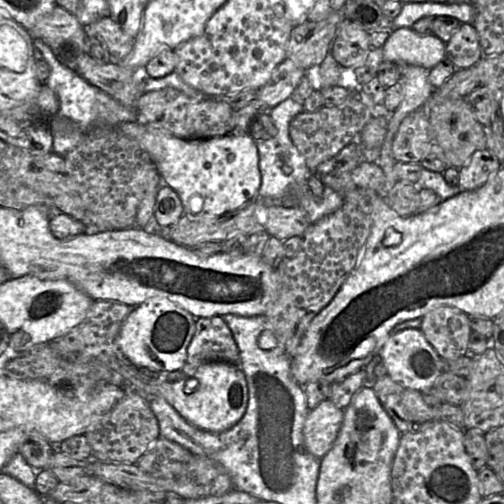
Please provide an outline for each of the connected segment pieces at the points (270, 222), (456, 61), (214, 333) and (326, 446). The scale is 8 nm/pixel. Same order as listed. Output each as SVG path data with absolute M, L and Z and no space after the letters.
M270 206L264 231L284 241L292 236L302 236L310 225L308 213L300 207Z
M462 23L446 43L446 57L456 69L470 68L483 58L478 33L472 24Z
M221 316L196 319L196 329L187 348L187 358L181 370L185 376L191 376L196 369L208 362L225 362L239 366L239 349L230 328Z
M330 398L309 410L303 436L309 453L321 459L334 445L342 426L344 410L338 408Z

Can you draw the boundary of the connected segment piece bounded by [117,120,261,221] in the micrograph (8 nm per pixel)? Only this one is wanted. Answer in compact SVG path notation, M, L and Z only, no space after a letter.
M139 120L121 123L117 129L135 140L151 156L162 183L177 193L183 214L189 220L208 221L259 199L259 155L248 132L207 139L180 139Z

